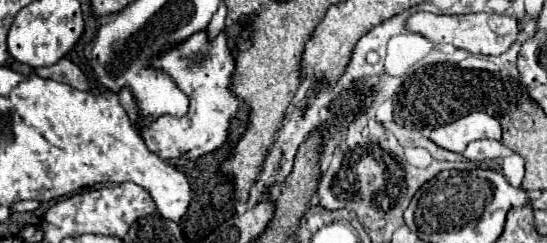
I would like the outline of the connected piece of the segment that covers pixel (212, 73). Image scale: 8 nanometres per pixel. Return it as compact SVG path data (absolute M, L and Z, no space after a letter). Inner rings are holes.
M197 32L195 36L179 44L179 48L171 48L171 52L157 58L155 68L161 68L167 74L171 74L175 84L179 84L179 88L187 94L189 112L183 118L161 116L147 128L141 128L139 132L147 148L163 156L163 160L171 158L195 160L203 154L217 150L227 140L229 122L239 108L239 100L229 92L229 80L235 62L231 52L227 52L225 34L221 32L215 40L209 40L207 32Z

